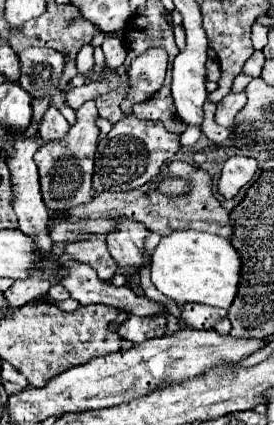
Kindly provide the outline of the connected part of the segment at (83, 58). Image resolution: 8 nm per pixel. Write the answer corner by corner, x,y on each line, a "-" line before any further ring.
85,45
79,53
77,53
77,71
83,75
87,71
91,71
95,65
93,61
93,45

